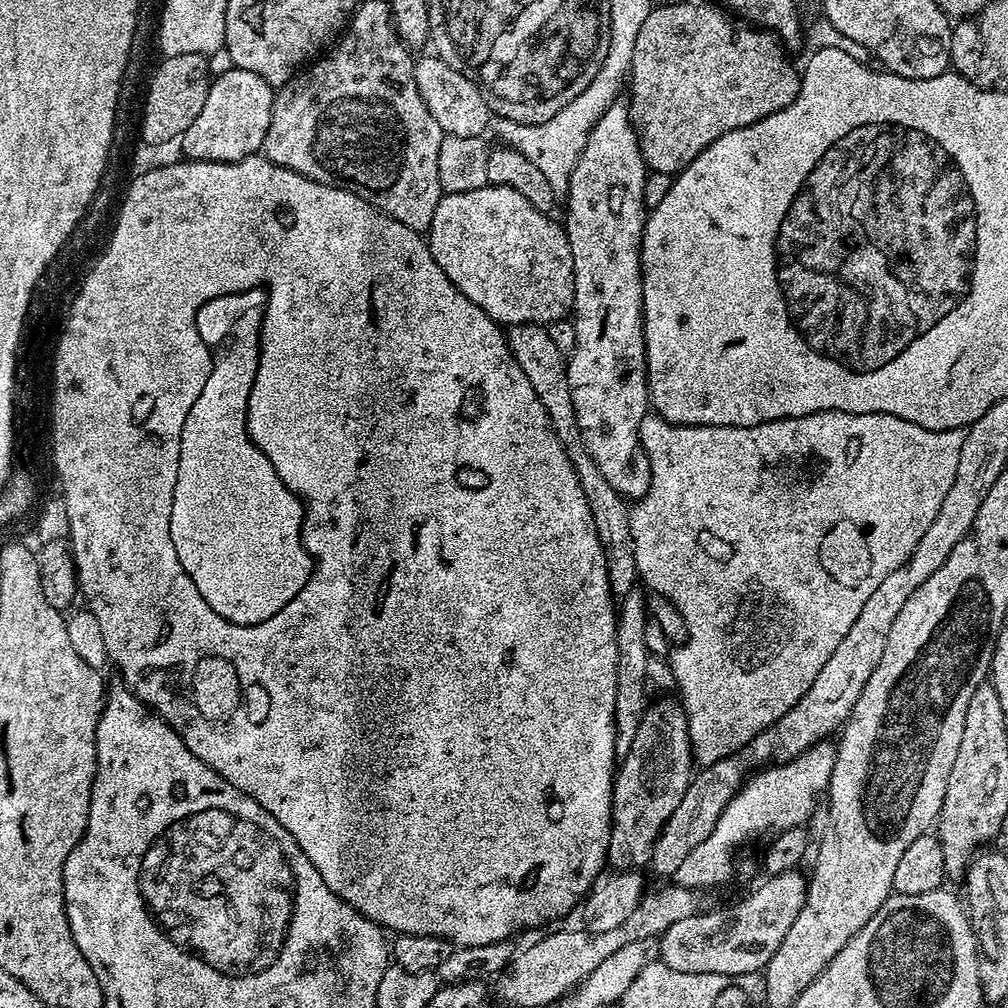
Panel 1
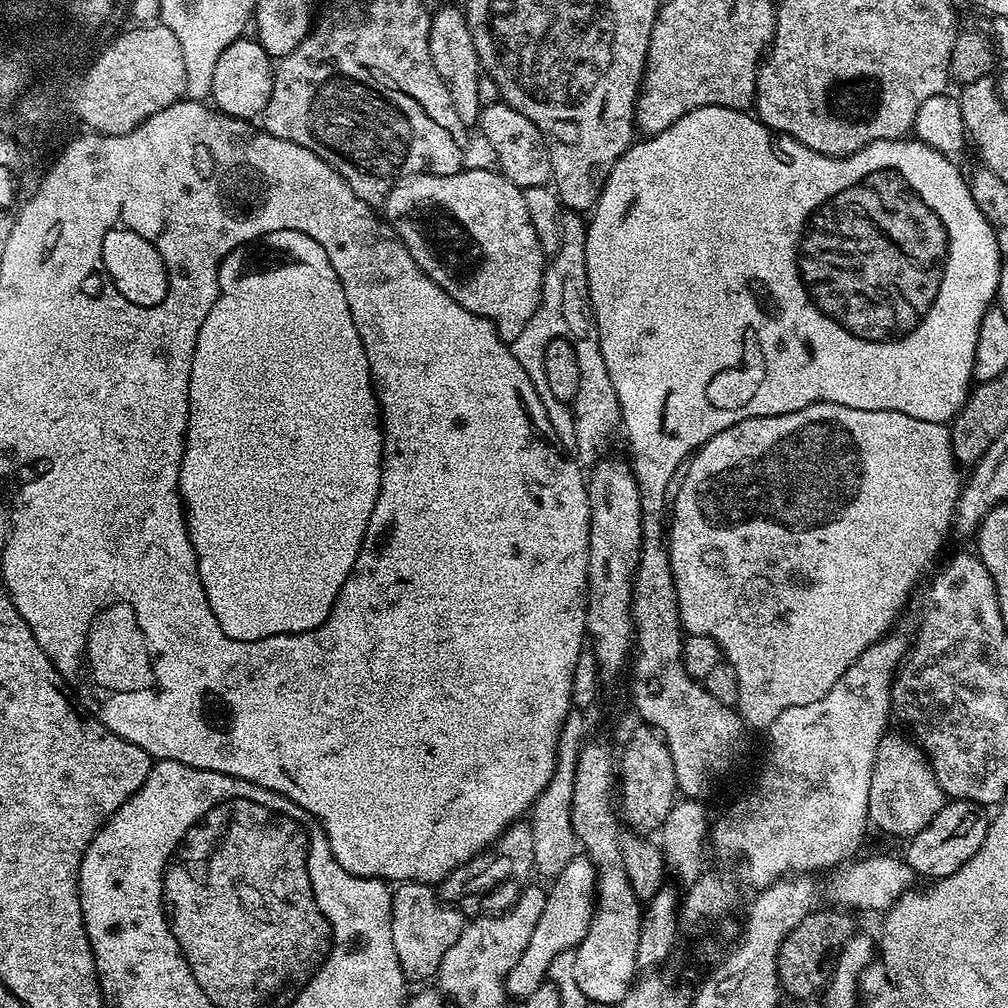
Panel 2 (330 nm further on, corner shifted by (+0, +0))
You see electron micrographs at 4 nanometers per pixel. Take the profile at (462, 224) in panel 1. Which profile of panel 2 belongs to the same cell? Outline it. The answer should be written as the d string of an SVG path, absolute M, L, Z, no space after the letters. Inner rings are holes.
M464 168L449 176L435 176L429 172L423 172L417 176L406 178L392 187L390 194L384 199L382 216L392 228L392 231L396 233L396 239L404 243L404 249L412 255L413 265L420 268L424 275L431 278L442 290L446 290L450 294L450 298L454 298L454 302L458 302L466 310L470 310L474 314L489 320L496 328L496 333L505 342L515 340L518 338L518 334L522 334L522 330L526 330L526 322L530 322L530 318L540 308L540 295L544 285L544 270L546 267L546 253L539 244L538 235L535 234L534 225L530 220L530 213L526 208L526 201L522 190L517 184L512 184L496 170L470 170L469 168Z

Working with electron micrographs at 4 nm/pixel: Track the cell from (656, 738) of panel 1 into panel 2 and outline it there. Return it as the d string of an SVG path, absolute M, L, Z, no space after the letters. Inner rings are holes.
M576 854L547 889L546 907L542 910L542 918L538 918L538 926L534 926L534 934L530 934L530 942L526 942L526 950L522 950L522 958L510 970L504 980L504 991L509 997L516 996L522 1001L534 990L545 983L551 970L554 958L563 952L576 949L586 938L596 911L596 868L587 855Z

